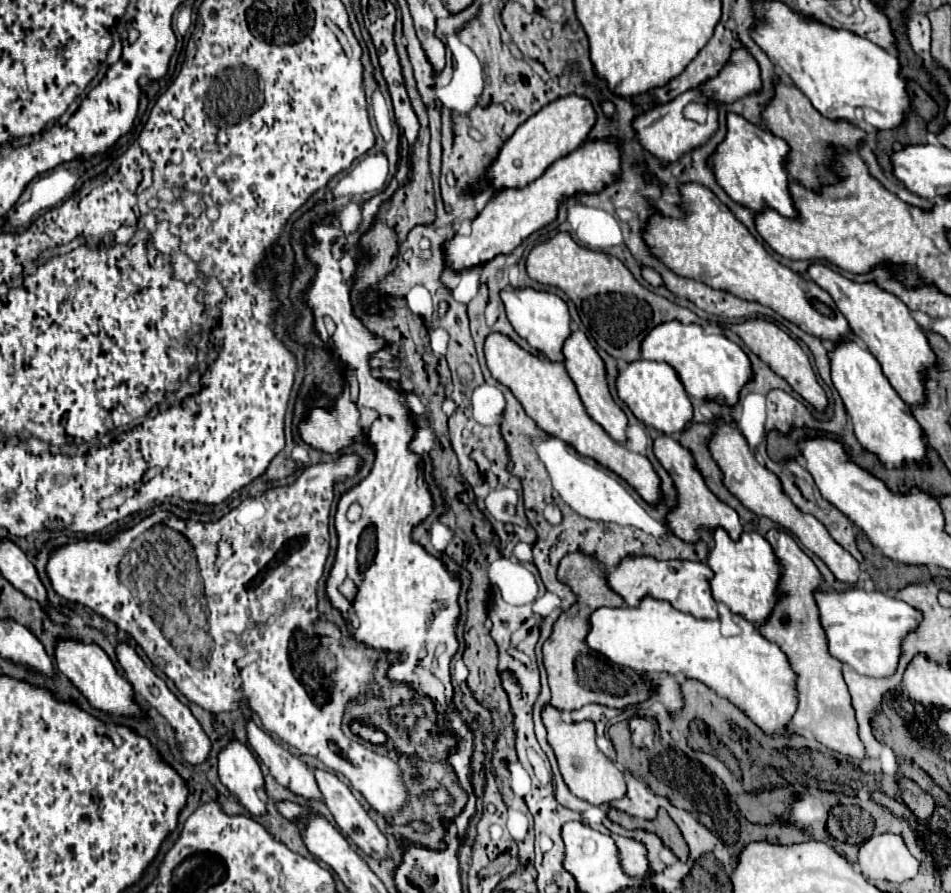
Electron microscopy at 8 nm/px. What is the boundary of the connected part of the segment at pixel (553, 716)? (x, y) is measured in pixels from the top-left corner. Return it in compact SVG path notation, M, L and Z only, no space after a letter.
M545 707L543 711L543 723L547 727L547 739L553 747L561 775L571 789L573 795L577 795L583 801L589 801L593 805L611 803L627 793L627 783L623 773L617 769L617 765L605 757L605 753L595 743L595 723L593 721L581 721L581 723L565 723L561 719L561 711L555 707Z

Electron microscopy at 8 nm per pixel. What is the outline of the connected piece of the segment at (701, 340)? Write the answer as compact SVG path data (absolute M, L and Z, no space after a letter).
M669 321L653 329L641 343L641 355L643 359L669 363L687 393L697 401L715 401L733 407L739 401L741 389L755 377L747 353L737 343L729 341L725 335L705 333L701 325L685 325L681 321Z

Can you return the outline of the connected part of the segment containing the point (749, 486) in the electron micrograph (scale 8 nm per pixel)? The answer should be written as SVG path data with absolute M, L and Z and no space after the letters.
M719 421L719 427L717 427L715 435L713 435L711 441L709 441L709 449L711 449L713 459L717 461L717 465L719 465L721 471L723 471L723 483L725 483L725 487L727 487L747 509L751 509L751 511L753 511L755 515L759 515L759 517L769 517L771 521L779 523L783 529L787 529L789 533L793 533L793 535L805 545L805 549L813 551L817 557L821 557L821 559L827 563L827 567L833 571L833 575L835 575L839 581L843 581L843 583L857 583L859 573L861 573L857 559L855 559L849 551L845 551L845 549L829 535L829 531L825 529L825 525L821 525L813 515L801 513L801 511L797 509L797 505L793 505L793 501L785 495L785 491L783 491L781 481L777 479L777 475L771 473L767 467L763 467L763 465L755 459L755 455L753 455L751 447L747 445L745 437L743 437L735 427L731 427L731 425L725 423L725 421Z

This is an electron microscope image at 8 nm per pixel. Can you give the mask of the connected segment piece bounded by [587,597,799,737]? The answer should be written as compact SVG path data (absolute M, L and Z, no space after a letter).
M645 597L639 607L601 607L591 617L591 631L587 643L591 649L609 657L613 663L631 667L635 671L657 671L671 673L685 679L697 679L711 687L717 695L729 699L737 705L767 737L787 735L791 717L797 711L797 673L791 669L787 655L779 649L777 643L765 639L757 625L747 621L743 615L735 615L735 623L739 627L737 635L723 635L721 621L711 619L695 619L689 613L677 611L667 601L657 601L653 597Z

